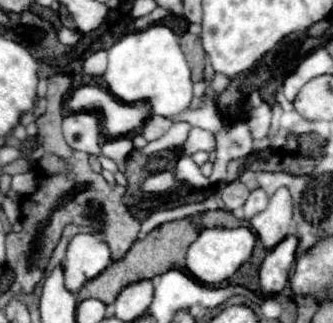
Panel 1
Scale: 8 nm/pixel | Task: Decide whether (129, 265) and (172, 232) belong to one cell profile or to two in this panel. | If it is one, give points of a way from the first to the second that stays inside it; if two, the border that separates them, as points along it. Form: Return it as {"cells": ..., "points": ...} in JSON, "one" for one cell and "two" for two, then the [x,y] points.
{"cells":"one","points":[[152,253]]}

